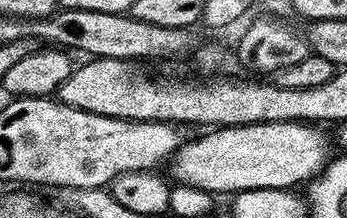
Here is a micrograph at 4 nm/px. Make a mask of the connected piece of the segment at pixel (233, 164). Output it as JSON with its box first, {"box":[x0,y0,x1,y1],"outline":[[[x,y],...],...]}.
{"box":[170,121,330,196],"outline":[[[278,121],[277,123],[251,123],[250,125],[242,125],[241,127],[218,127],[209,130],[206,135],[201,139],[192,139],[189,141],[181,142],[180,148],[177,149],[175,155],[170,160],[170,168],[172,167],[171,178],[175,180],[177,184],[184,184],[186,186],[197,187],[202,191],[209,193],[215,193],[217,196],[229,193],[235,193],[237,191],[253,191],[254,189],[278,189],[283,191],[285,189],[299,188],[299,183],[303,184],[305,181],[311,180],[313,177],[320,174],[324,170],[326,164],[329,162],[330,154],[328,155],[328,143],[330,147],[330,139],[323,135],[319,126],[311,123],[287,123],[286,121]]]}

